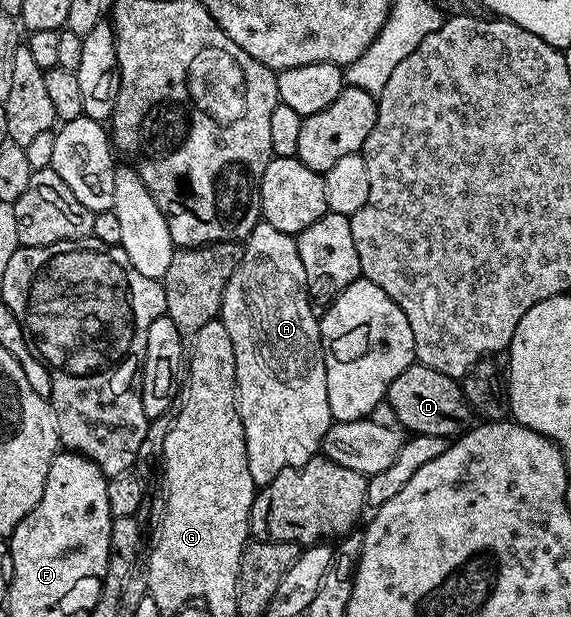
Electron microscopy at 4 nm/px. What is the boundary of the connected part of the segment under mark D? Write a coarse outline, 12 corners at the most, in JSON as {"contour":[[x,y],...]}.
{"contour":[[418,362],[385,399],[399,427],[455,438],[473,420],[462,383]]}

